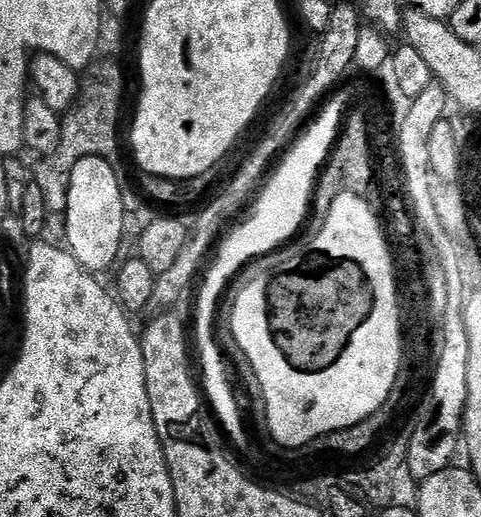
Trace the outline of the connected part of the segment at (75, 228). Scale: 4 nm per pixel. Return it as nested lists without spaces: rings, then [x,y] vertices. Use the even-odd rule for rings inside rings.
[[[101,155],[82,157],[82,161],[78,161],[70,173],[70,197],[66,205],[66,247],[84,268],[93,273],[111,272],[121,258],[120,246],[124,243],[126,214],[123,209],[124,187],[116,174],[117,168],[110,166]]]

